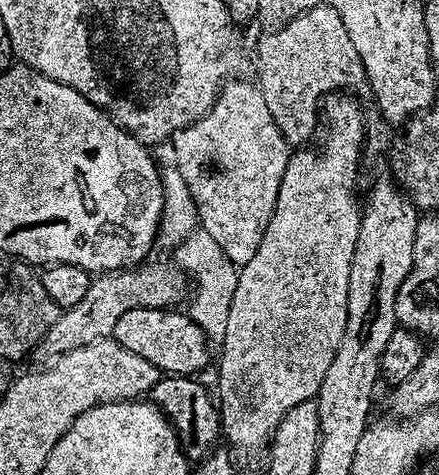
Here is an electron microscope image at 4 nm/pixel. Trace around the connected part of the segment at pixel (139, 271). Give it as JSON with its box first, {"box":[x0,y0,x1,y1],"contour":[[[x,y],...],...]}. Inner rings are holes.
{"box":[38,261,189,357],"contour":[[[144,261],[134,267],[96,274],[89,285],[89,293],[77,305],[60,310],[57,321],[39,342],[38,354],[58,357],[81,345],[93,345],[93,341],[114,336],[117,320],[134,307],[166,307],[179,305],[189,295],[189,279],[180,267]]]}

